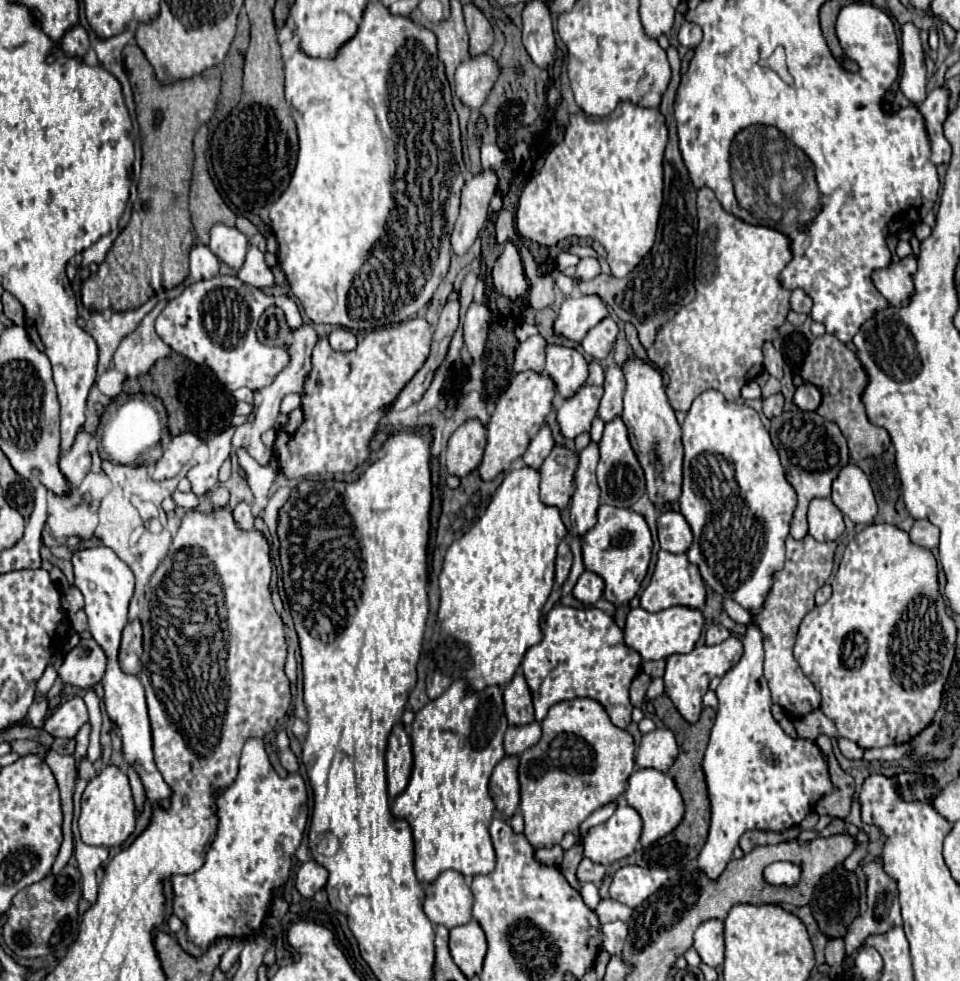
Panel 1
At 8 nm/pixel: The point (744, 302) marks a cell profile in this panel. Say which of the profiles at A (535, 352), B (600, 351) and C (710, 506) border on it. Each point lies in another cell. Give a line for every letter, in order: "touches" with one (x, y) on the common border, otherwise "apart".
A: apart
B: apart
C: touches (716, 390)

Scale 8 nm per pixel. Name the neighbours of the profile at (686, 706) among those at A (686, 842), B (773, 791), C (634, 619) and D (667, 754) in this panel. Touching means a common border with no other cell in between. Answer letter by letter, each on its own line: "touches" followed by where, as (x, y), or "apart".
A: touches (679, 712)
B: touches (738, 661)
C: touches (680, 653)
D: apart

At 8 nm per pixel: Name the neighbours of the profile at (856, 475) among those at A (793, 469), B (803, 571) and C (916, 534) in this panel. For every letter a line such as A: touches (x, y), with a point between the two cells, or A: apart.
A: touches (836, 477)
B: apart
C: apart

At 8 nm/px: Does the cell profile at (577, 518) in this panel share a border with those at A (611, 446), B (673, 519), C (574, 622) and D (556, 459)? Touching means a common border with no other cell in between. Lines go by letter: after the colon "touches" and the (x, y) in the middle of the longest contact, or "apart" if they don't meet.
A: touches (595, 473)
B: apart
C: apart
D: touches (573, 478)

